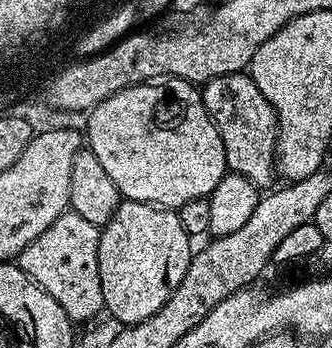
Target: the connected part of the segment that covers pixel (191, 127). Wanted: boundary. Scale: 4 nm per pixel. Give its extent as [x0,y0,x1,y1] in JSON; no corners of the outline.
[86,76,229,211]

